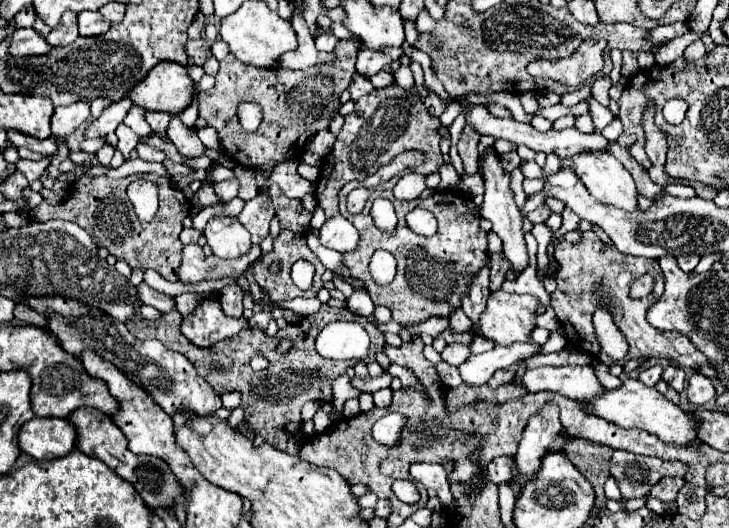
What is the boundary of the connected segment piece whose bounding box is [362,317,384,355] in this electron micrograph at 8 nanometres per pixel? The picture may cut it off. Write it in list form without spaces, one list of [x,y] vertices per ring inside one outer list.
[[[362,317],[362,325],[366,323],[366,331],[370,333],[370,355],[374,355],[376,351],[382,351],[384,347],[384,335],[376,329],[376,325],[368,323],[364,317]]]

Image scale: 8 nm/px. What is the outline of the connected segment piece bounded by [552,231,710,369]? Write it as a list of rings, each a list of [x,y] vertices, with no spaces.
[[[592,231],[582,233],[580,243],[560,241],[556,245],[554,257],[558,261],[558,269],[556,269],[558,287],[552,293],[552,307],[556,311],[556,317],[564,329],[568,343],[572,343],[574,349],[592,353],[606,365],[614,365],[614,361],[600,349],[596,335],[594,335],[594,327],[592,327],[594,311],[598,307],[606,307],[612,313],[616,327],[624,333],[624,337],[628,339],[628,345],[630,345],[628,355],[620,361],[622,365],[634,357],[668,359],[668,361],[676,361],[680,367],[686,367],[686,369],[690,369],[690,367],[698,369],[698,367],[710,365],[710,361],[690,341],[686,341],[686,337],[682,337],[680,333],[672,333],[672,331],[658,331],[646,321],[646,309],[650,309],[650,305],[654,305],[654,301],[658,297],[656,295],[658,289],[644,299],[632,299],[628,295],[632,281],[636,277],[640,277],[644,271],[652,273],[656,285],[660,285],[660,287],[664,285],[664,275],[662,275],[656,259],[642,259],[642,257],[618,253],[618,249],[612,243],[600,241]]]

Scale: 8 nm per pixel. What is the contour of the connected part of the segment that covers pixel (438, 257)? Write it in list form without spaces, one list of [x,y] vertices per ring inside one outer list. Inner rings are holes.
[[[342,189],[340,193],[340,215],[344,215],[360,233],[360,241],[354,251],[342,255],[342,263],[352,271],[356,279],[364,281],[366,291],[370,293],[374,305],[384,305],[392,311],[392,319],[400,325],[414,325],[422,323],[432,315],[450,315],[456,307],[460,307],[460,299],[466,293],[466,287],[470,285],[474,273],[482,269],[482,265],[488,261],[488,239],[486,231],[478,227],[480,223],[480,213],[478,207],[472,203],[468,195],[462,193],[436,193],[434,197],[426,199],[412,199],[412,201],[398,201],[394,199],[390,189],[378,189],[370,195],[366,203],[366,215],[350,215],[346,209],[346,197],[350,191]],[[376,197],[386,197],[394,203],[396,215],[398,215],[398,225],[392,233],[380,231],[370,215],[372,201]],[[422,207],[434,213],[438,219],[438,231],[432,237],[422,237],[410,231],[406,225],[406,213]],[[376,249],[386,249],[390,251],[396,261],[398,261],[398,271],[392,283],[388,285],[376,285],[370,271],[368,263],[370,257]]]

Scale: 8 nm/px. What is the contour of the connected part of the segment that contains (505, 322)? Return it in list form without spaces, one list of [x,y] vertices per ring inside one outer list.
[[[502,289],[494,291],[488,295],[486,301],[486,309],[480,315],[478,321],[478,333],[484,339],[490,339],[498,345],[510,345],[514,341],[526,341],[526,337],[530,337],[532,329],[536,327],[536,313],[538,309],[538,299],[532,295],[518,295],[518,293],[506,293]]]

